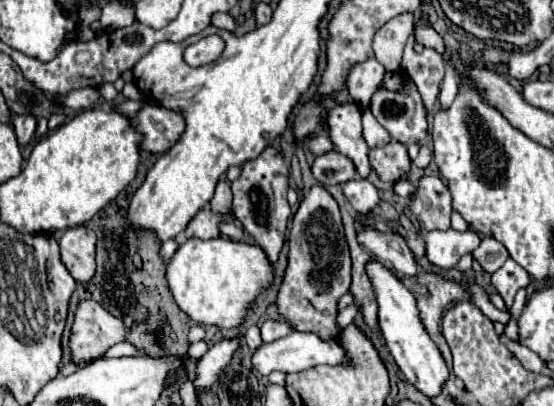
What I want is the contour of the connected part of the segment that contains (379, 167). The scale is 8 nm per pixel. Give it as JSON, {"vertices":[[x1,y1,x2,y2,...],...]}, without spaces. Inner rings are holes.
{"vertices":[[389,142,383,148,369,150,369,162,375,174,383,180,393,184,399,180,411,166,411,160,407,156,407,148,399,142]]}

